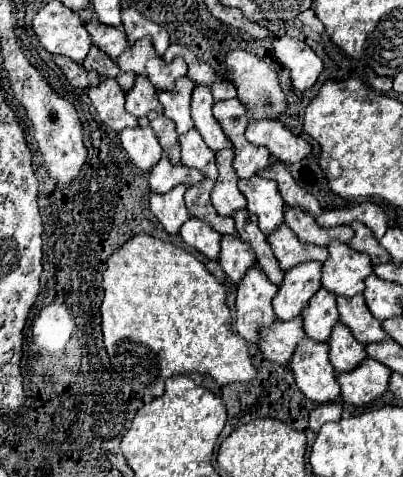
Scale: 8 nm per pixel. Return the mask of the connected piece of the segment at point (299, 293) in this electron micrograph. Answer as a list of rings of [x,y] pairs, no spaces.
[[[306,262],[286,272],[278,294],[274,296],[274,312],[278,320],[300,318],[310,302],[310,298],[322,286],[322,264]]]

